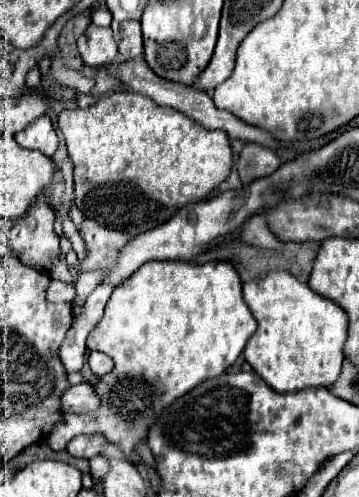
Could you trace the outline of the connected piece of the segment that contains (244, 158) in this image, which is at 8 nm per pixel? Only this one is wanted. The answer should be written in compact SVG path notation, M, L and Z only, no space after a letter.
M246 144L244 150L240 152L240 158L236 164L240 180L244 184L250 184L256 178L272 174L278 166L280 166L278 154L270 148L258 146L258 144Z

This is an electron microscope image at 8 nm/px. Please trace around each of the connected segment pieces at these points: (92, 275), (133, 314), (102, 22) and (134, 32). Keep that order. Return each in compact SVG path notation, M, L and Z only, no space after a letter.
M96 270L96 272L84 272L80 274L78 282L76 282L76 296L80 296L82 300L86 300L90 296L90 292L102 282L102 272Z
M148 262L144 266L140 266L140 270L136 270L136 274L132 274L124 284L116 286L108 304L106 304L106 310L104 310L104 316L102 320L92 328L92 332L88 334L88 348L90 350L100 350L104 354L108 354L112 360L114 360L114 370L110 376L102 376L100 378L100 384L94 386L96 394L100 396L100 410L94 414L94 416L64 416L60 424L56 424L52 428L52 432L48 434L46 442L52 450L64 450L66 444L78 436L78 434L94 434L94 432L100 432L108 438L108 442L116 444L130 462L134 462L134 454L136 454L136 442L140 440L146 440L146 434L148 434L148 426L154 422L154 418L160 416L160 412L168 406L168 402L174 402L176 398L180 398L180 394L186 394L188 390L196 388L200 382L208 380L208 378L216 378L220 374L226 372L226 368L230 368L234 364L234 360L242 354L244 346L246 346L246 340L254 334L256 330L256 320L252 316L252 312L248 310L244 298L242 298L242 280L234 268L234 264L230 262L206 262L206 264L196 264L196 262Z
M98 8L98 10L92 10L92 22L96 24L96 26L110 26L110 22L112 22L112 14L104 8Z
M126 20L126 22L112 22L114 40L118 44L120 60L130 60L142 56L142 32L138 20Z

